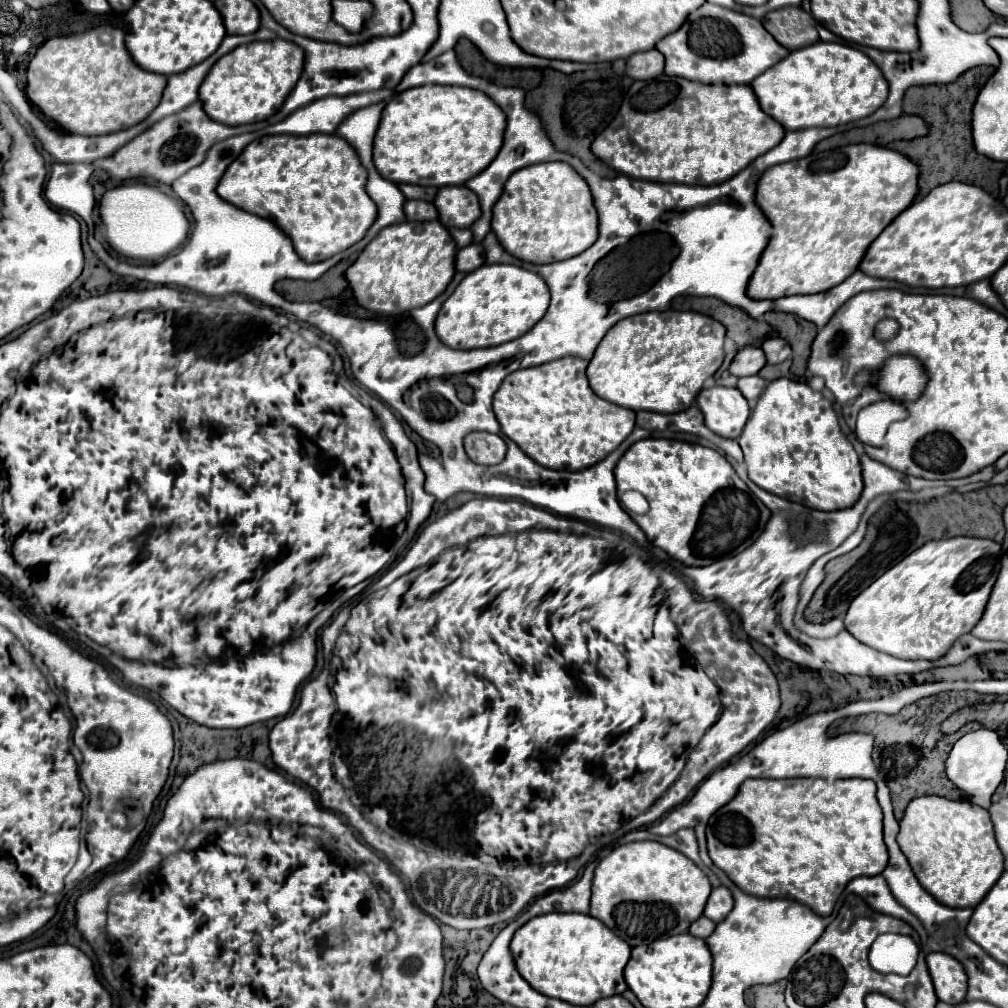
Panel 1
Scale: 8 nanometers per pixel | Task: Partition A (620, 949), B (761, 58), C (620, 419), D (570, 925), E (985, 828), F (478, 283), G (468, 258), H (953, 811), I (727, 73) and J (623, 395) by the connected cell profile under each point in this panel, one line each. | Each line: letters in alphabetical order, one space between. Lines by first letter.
A D
B I
C
E H
F
G
J

